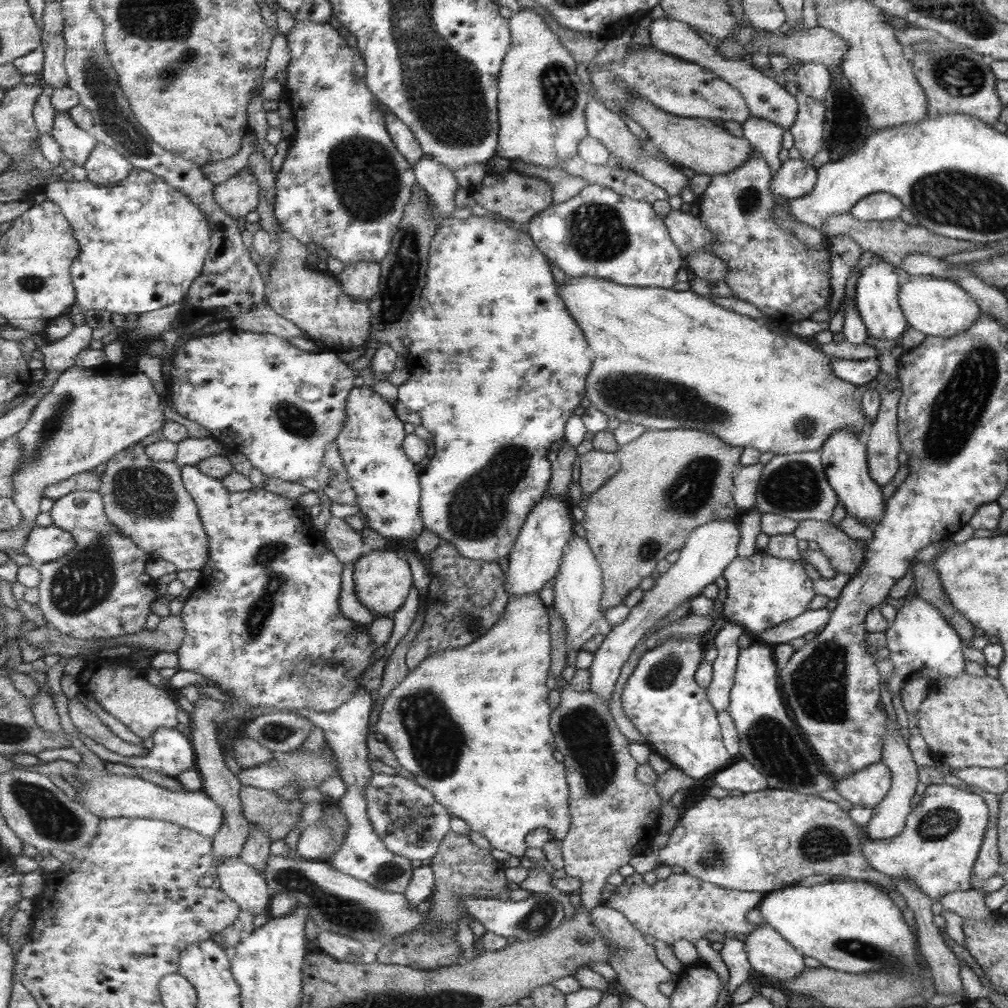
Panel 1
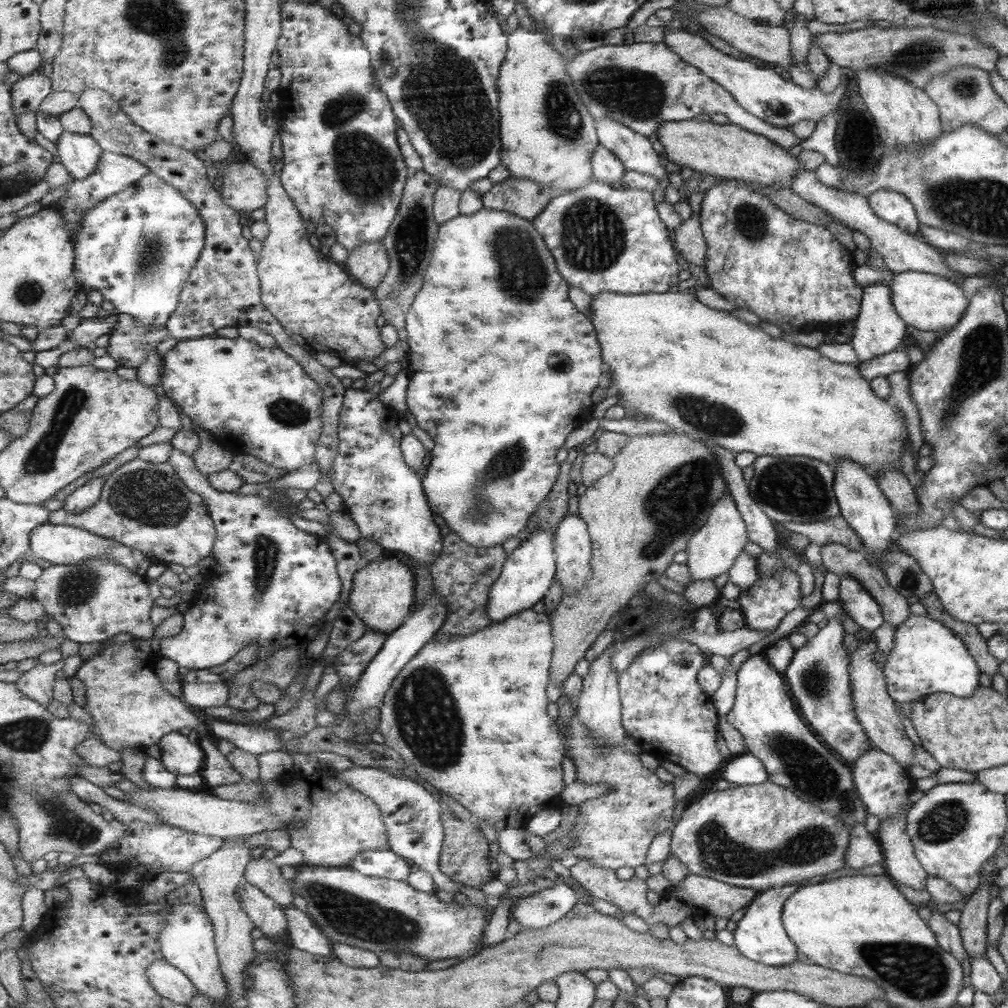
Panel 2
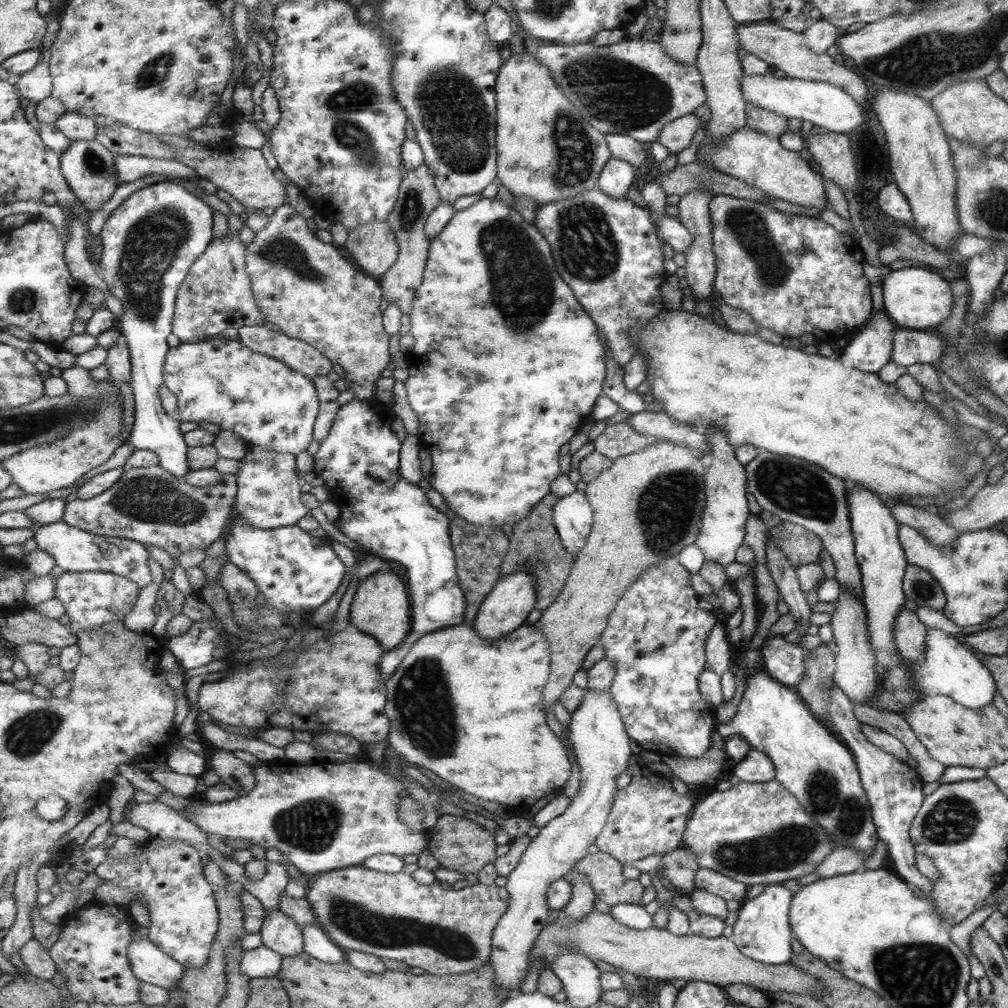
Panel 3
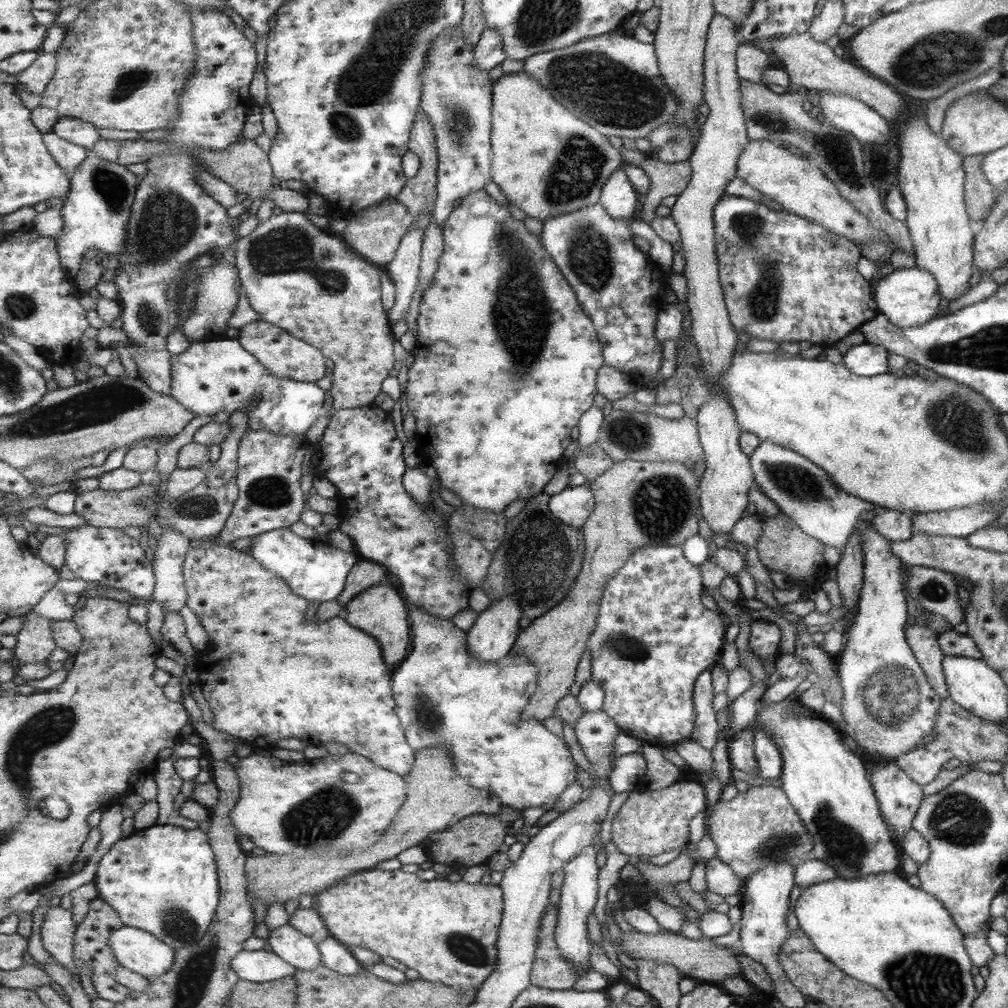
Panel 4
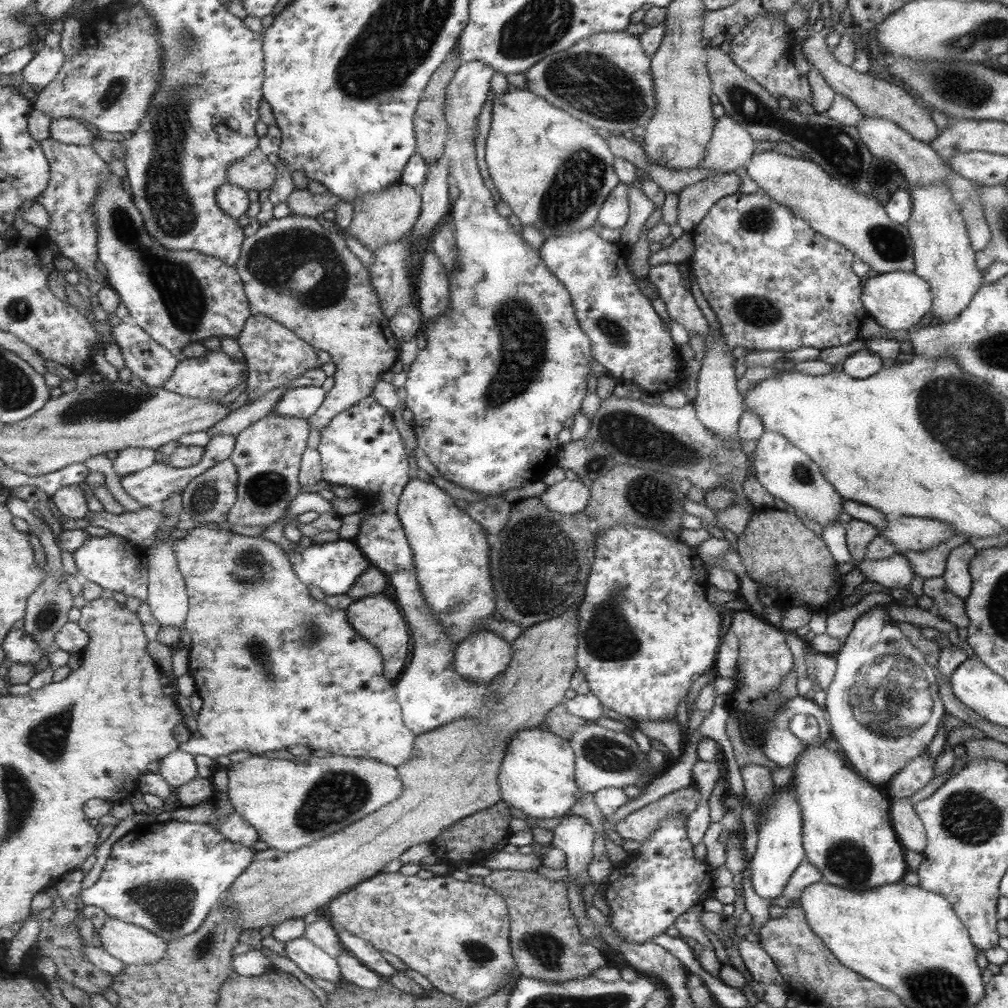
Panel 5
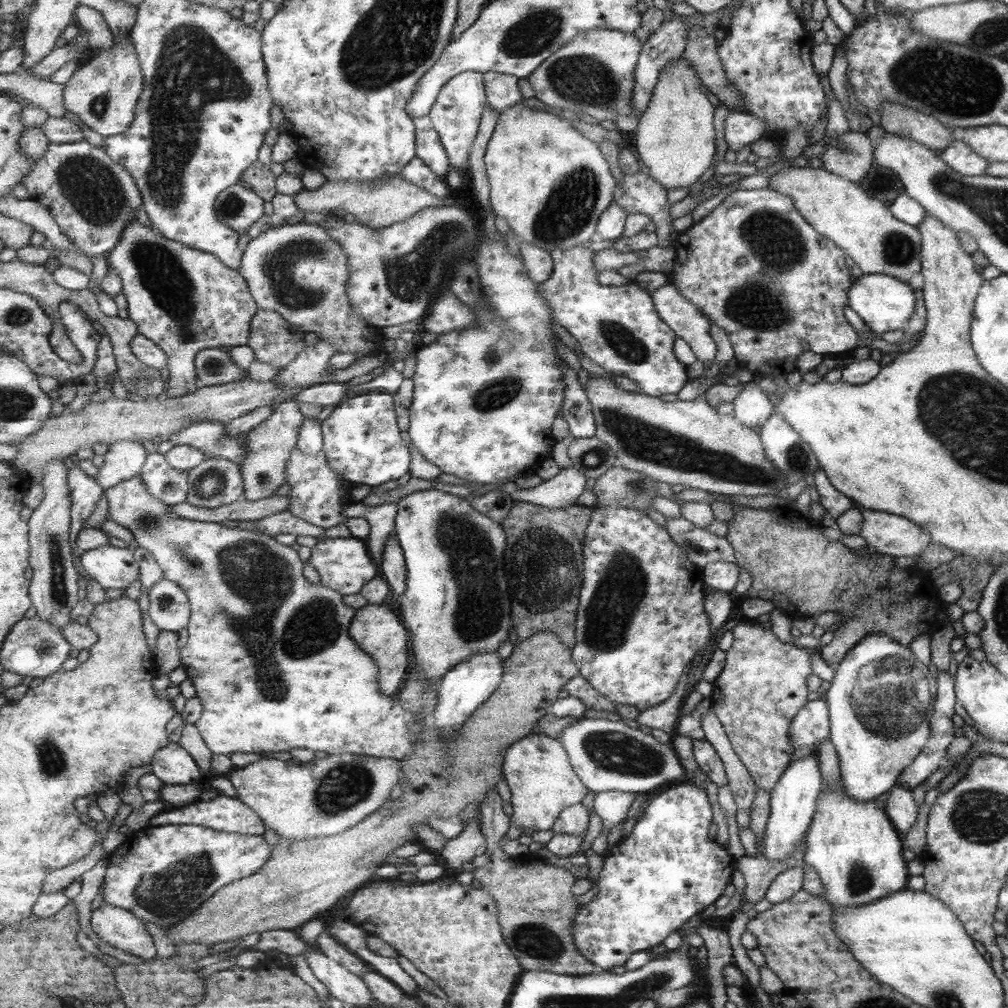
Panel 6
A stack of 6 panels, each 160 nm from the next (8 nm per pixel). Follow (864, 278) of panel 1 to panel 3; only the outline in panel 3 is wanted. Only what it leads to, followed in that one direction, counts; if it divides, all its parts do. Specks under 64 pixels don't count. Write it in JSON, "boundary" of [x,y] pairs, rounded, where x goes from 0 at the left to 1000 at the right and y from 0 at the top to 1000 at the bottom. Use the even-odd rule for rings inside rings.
{"boundary":[[[867,305],[861,317],[855,324],[848,325],[844,329],[845,334],[842,339],[835,346],[838,355],[840,355],[840,362],[847,364],[848,367],[860,368],[869,370],[876,363],[883,360],[884,351],[886,351],[886,331],[888,326],[887,319],[881,314],[877,307],[867,311]]]}

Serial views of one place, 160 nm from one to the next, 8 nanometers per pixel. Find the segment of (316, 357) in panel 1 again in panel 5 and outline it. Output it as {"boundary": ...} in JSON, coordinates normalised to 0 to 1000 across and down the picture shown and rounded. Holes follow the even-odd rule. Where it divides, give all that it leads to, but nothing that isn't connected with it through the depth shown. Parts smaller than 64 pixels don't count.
{"boundary":[[[211,341],[209,349],[206,347],[203,354],[184,355],[179,358],[172,374],[163,385],[186,395],[218,397],[227,392],[227,389],[233,388],[237,382],[241,382],[241,372],[245,365],[245,358],[228,354],[221,346]],[[316,383],[287,386],[273,405],[273,412],[295,416],[309,416],[323,398],[325,389]]]}

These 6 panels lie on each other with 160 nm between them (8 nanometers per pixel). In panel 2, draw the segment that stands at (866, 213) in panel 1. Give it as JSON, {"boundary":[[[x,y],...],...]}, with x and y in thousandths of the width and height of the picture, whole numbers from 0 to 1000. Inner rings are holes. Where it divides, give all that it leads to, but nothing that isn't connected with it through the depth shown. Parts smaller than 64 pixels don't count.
{"boundary":[[[871,188],[859,197],[870,216],[888,223],[900,232],[910,230],[913,220],[909,217],[908,207],[895,192],[887,188]]]}

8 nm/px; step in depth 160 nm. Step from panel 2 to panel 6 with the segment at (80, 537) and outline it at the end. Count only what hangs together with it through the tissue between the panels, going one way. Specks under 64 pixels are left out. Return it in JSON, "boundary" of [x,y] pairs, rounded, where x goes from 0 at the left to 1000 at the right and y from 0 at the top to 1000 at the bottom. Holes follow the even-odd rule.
{"boundary":[[[109,539],[94,546],[81,548],[80,559],[84,565],[102,583],[128,583],[138,573],[140,563],[136,560],[132,547],[118,544]]]}

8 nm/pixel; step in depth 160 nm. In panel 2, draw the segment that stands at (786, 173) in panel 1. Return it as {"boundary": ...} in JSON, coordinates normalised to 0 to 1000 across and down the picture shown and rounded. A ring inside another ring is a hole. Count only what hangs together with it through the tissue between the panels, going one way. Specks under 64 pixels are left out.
{"boundary":[[[793,163],[793,169],[789,171],[789,179],[785,180],[783,186],[787,192],[796,196],[799,200],[807,204],[816,207],[828,218],[832,218],[845,229],[850,228],[862,238],[863,245],[874,253],[878,264],[885,271],[894,270],[916,270],[922,272],[931,272],[936,276],[942,276],[943,280],[955,280],[958,274],[953,271],[943,268],[938,262],[938,259],[933,253],[933,249],[921,243],[918,239],[910,238],[906,233],[900,232],[892,228],[888,223],[882,222],[873,216],[870,216],[864,205],[861,203],[858,194],[846,192],[845,190],[828,188],[814,183],[807,170],[799,169],[797,164]]]}

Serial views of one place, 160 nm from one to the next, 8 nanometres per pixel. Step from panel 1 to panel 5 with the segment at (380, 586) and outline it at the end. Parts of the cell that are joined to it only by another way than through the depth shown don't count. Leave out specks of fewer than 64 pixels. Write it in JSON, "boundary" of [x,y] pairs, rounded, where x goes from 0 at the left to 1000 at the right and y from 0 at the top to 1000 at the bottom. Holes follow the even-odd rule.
{"boundary":[[[376,588],[370,591],[363,591],[350,597],[343,604],[347,618],[353,623],[355,628],[369,637],[381,652],[381,668],[383,672],[392,677],[403,664],[405,660],[402,653],[406,653],[406,645],[408,645],[408,632],[405,617],[398,613],[396,601],[384,593],[382,589]]]}

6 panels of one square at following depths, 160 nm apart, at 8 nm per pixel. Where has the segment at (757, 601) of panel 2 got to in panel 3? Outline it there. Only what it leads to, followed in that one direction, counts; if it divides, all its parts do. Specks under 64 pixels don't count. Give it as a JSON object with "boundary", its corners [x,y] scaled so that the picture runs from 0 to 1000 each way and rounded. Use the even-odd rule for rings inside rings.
{"boundary":[[[761,630],[753,646],[757,653],[756,661],[761,666],[761,669],[765,670],[765,673],[769,673],[771,677],[777,678],[777,681],[782,681],[783,684],[791,681],[800,662],[796,645],[790,638],[780,637],[777,635],[777,631]]]}

